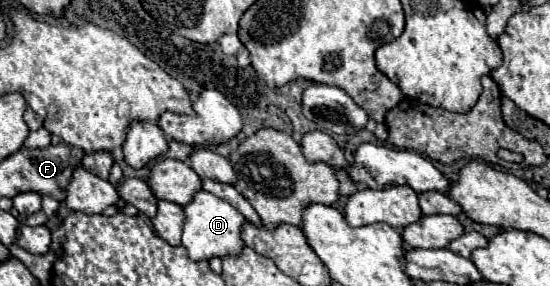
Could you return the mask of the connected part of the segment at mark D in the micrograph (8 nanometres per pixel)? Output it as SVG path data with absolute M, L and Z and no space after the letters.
M198 191L194 193L192 201L184 205L184 233L182 233L182 245L186 247L188 255L194 261L200 259L210 259L210 257L224 257L224 255L238 255L240 249L244 247L240 239L240 227L244 223L242 213L234 209L230 203L214 197L208 191Z

